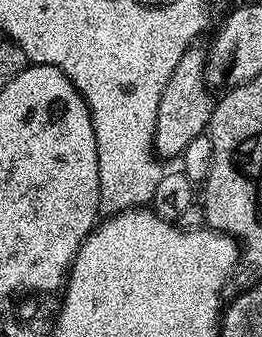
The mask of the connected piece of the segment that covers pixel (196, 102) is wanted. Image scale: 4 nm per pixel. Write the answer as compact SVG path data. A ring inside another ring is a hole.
M201 46L189 48L183 58L179 58L179 66L175 66L171 78L167 78L167 86L163 86L163 94L159 98L159 114L155 122L154 153L161 158L180 157L189 142L206 135L214 103L215 96L207 79L206 49Z

